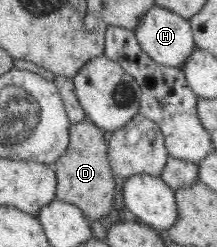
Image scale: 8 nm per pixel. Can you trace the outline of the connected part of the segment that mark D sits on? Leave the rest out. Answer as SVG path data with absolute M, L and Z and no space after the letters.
M74 121L69 126L69 144L65 152L53 162L57 179L56 198L79 207L89 222L111 214L117 194L106 150L106 137L107 133L93 122Z

